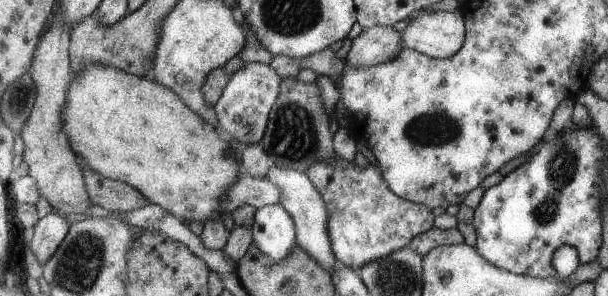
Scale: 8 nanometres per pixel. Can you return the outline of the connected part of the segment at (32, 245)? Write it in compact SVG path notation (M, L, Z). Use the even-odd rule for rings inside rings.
M59 213L48 214L40 217L34 226L34 236L28 245L32 254L40 260L40 264L48 263L53 255L61 248L70 230L71 221Z

